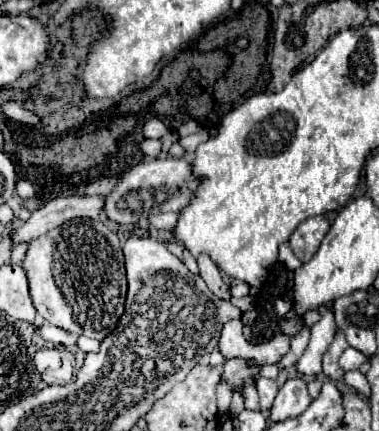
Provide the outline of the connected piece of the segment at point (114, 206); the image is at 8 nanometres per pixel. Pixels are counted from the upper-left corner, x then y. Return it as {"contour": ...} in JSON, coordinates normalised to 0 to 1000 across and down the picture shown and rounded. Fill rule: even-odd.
{"contour":[[[441,364],[441,369],[398,369],[356,383],[335,397],[319,425],[298,448],[282,452],[277,494],[293,513],[319,522],[361,522],[367,513],[388,513],[398,494],[420,490],[478,490],[515,457],[520,434],[536,415],[509,406],[509,383],[488,364]]]}

